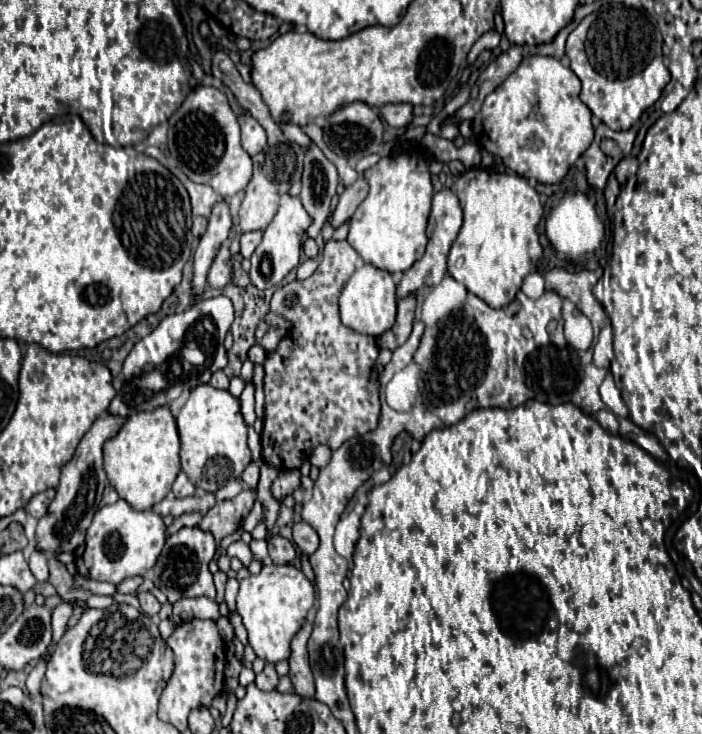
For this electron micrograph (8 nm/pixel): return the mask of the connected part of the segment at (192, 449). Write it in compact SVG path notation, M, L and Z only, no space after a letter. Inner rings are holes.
M211 385L195 387L177 415L177 427L181 437L181 465L195 487L215 493L227 485L229 479L241 477L251 453L247 447L247 427L241 417L239 399L229 391Z

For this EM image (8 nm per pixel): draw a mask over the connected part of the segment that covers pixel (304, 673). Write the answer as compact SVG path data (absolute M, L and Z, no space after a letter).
M305 623L291 641L291 657L289 657L291 683L295 691L305 699L311 699L315 695L315 683L313 683L313 675L307 659L309 635L311 635L311 623Z

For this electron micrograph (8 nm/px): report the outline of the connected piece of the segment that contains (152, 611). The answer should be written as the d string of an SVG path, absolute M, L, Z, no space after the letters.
M139 591L137 593L137 597L139 597L139 603L141 603L141 609L143 609L143 613L145 615L149 615L149 617L153 617L153 615L157 615L159 613L159 601L153 597L153 593L149 593L149 591Z

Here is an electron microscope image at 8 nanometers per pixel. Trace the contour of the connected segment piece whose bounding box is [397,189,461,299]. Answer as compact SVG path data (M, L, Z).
M443 189L443 191L435 193L435 197L433 197L433 209L431 209L429 227L427 227L427 237L429 237L427 251L425 251L425 255L409 271L403 273L403 279L397 285L397 297L399 299L415 295L421 287L431 287L433 283L439 283L445 277L449 247L457 239L459 231L461 231L461 207L459 207L459 199L457 199L457 195L453 191Z

